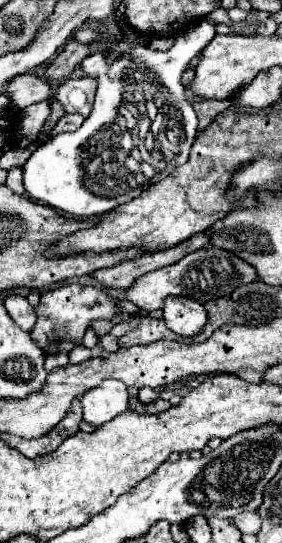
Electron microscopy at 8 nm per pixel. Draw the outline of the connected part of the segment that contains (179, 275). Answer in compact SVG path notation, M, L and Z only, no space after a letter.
M210 244L192 254L186 254L176 264L164 266L162 270L154 270L154 272L142 276L138 282L134 282L134 286L130 286L126 290L126 296L142 312L152 312L152 310L162 308L164 300L168 296L186 296L200 304L206 304L206 302L218 300L220 296L232 294L242 284L252 284L256 280L258 280L258 272L248 262L244 262L242 258L238 258L236 254L232 254L228 250L220 250Z

